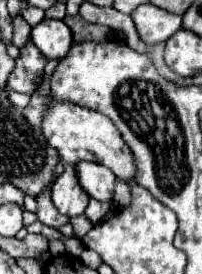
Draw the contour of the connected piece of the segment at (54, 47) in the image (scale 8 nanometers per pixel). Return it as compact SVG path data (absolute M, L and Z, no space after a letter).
M43 19L31 29L31 41L37 45L47 61L61 61L67 57L73 45L73 35L63 21Z

